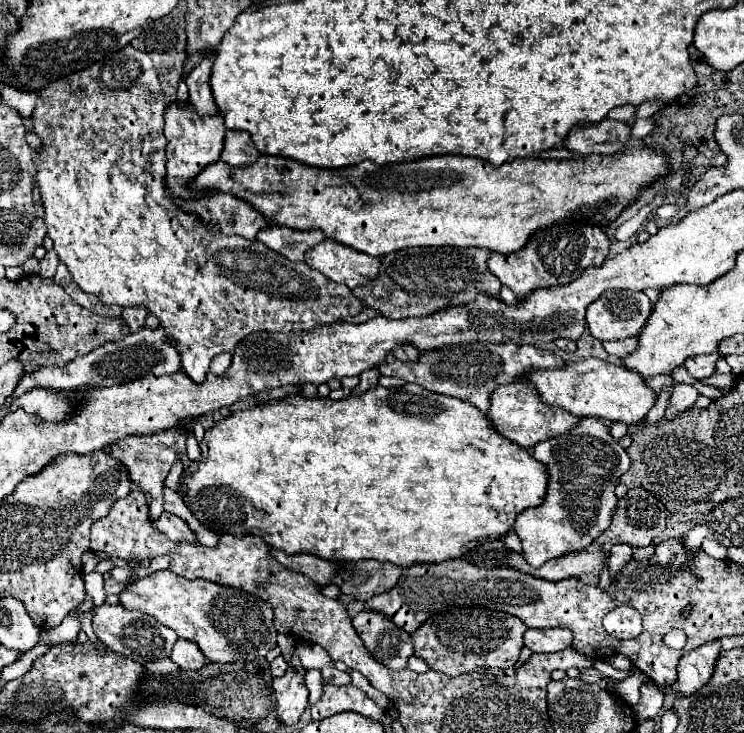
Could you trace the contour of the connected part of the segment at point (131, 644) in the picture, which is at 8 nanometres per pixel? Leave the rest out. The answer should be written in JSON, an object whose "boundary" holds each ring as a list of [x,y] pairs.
{"boundary":[[[101,604],[99,608],[95,608],[91,626],[93,626],[97,638],[107,648],[111,648],[113,652],[119,652],[139,664],[145,664],[145,660],[155,662],[161,658],[169,658],[171,648],[177,642],[177,634],[173,630],[169,630],[167,626],[159,624],[151,614],[145,614],[139,610],[127,610],[121,604],[117,604],[117,606]]]}

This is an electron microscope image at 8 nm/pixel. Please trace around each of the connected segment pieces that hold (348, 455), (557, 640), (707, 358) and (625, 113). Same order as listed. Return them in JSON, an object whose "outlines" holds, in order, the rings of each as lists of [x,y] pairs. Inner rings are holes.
{"outlines":[[[[403,384],[399,388],[381,388],[375,386],[363,396],[349,396],[341,402],[331,398],[305,398],[305,396],[291,396],[291,400],[271,402],[267,406],[255,406],[249,410],[235,410],[229,418],[221,420],[217,426],[207,430],[201,446],[201,460],[191,462],[191,470],[185,470],[181,478],[181,486],[185,490],[185,504],[197,516],[197,520],[219,534],[233,534],[245,536],[251,534],[255,528],[265,532],[265,542],[273,548],[279,548],[287,554],[297,552],[313,552],[325,560],[379,560],[379,562],[393,562],[401,568],[407,568],[415,562],[435,564],[453,558],[461,558],[465,552],[473,550],[477,544],[487,540],[497,540],[507,536],[513,530],[513,522],[519,512],[531,506],[539,506],[547,494],[547,468],[543,462],[535,460],[529,450],[513,444],[505,436],[499,436],[487,416],[473,404],[463,402],[459,398],[443,396],[429,392],[415,384]]],[[[547,628],[547,630],[533,630],[525,632],[525,646],[531,652],[559,652],[571,646],[573,634],[569,628]]],[[[705,354],[705,356],[693,356],[689,360],[683,362],[683,366],[687,368],[687,372],[697,378],[697,380],[705,380],[707,376],[711,376],[715,372],[715,362],[719,360],[719,354]]],[[[619,106],[619,108],[613,108],[607,114],[607,118],[617,122],[633,122],[633,114],[635,114],[635,106]]]]}

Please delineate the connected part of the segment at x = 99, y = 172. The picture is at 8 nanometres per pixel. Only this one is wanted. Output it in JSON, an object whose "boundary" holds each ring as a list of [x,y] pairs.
{"boundary":[[[125,46],[123,50],[115,52],[115,56],[107,56],[107,60],[97,60],[95,64],[71,72],[69,76],[63,76],[63,80],[49,82],[43,90],[37,92],[37,104],[33,110],[33,132],[41,140],[41,152],[35,158],[35,168],[37,168],[37,186],[43,198],[43,220],[47,226],[47,236],[53,240],[53,250],[59,254],[59,260],[69,268],[73,280],[79,284],[79,288],[87,294],[95,294],[101,302],[105,304],[119,304],[119,306],[139,306],[145,304],[149,312],[153,312],[159,320],[165,332],[177,342],[177,348],[181,352],[183,366],[181,370],[193,380],[193,382],[203,382],[211,360],[225,352],[231,352],[243,336],[259,330],[267,332],[301,332],[301,330],[311,330],[319,324],[331,324],[331,322],[341,322],[347,316],[357,316],[363,310],[363,304],[355,300],[351,290],[347,286],[335,284],[325,280],[325,276],[305,262],[289,262],[287,258],[271,252],[265,244],[261,242],[249,242],[239,236],[223,236],[223,234],[211,234],[207,224],[201,220],[195,222],[193,214],[183,212],[179,206],[175,206],[167,196],[165,196],[165,136],[163,136],[163,112],[167,108],[165,94],[161,90],[161,82],[157,78],[155,66],[151,64],[151,58],[133,48]]]}

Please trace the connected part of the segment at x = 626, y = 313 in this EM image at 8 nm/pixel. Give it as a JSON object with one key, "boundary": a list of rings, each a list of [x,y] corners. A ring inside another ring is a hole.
{"boundary":[[[607,290],[599,296],[599,300],[587,306],[587,324],[591,336],[605,342],[605,340],[623,340],[629,336],[637,336],[645,326],[651,314],[651,300],[643,292],[633,290]]]}

